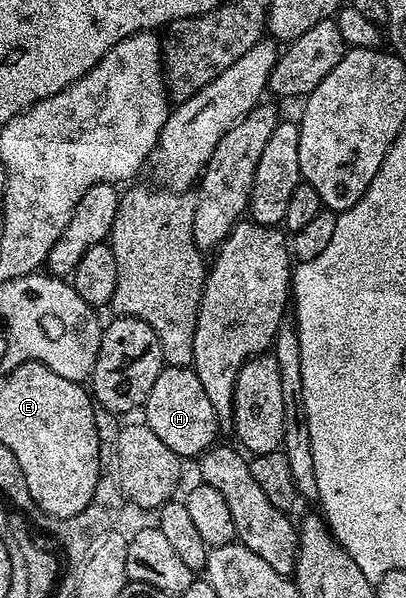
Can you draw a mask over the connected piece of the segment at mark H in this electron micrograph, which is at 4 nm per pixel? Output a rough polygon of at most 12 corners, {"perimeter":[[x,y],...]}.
{"perimeter":[[164,366],[141,408],[181,458],[216,443],[219,419],[195,369]]}

